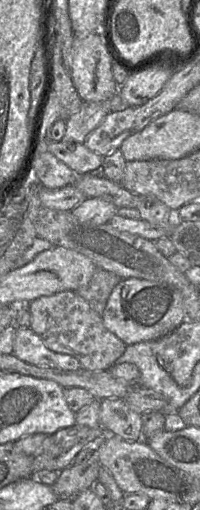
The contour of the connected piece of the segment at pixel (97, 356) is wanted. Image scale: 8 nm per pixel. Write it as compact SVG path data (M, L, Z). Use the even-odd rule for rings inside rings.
M61 291L51 296L41 296L28 304L31 313L30 328L52 351L75 357L83 369L110 370L123 355L126 344L104 325L89 303L75 291Z

